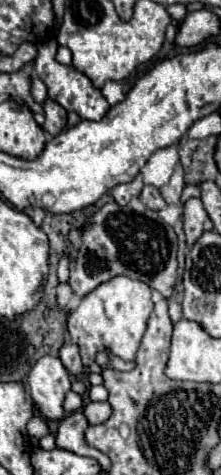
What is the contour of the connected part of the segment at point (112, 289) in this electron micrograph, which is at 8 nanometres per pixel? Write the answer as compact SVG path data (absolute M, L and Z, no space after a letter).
M125 274L101 282L93 292L83 296L79 306L69 314L67 326L71 340L81 350L85 368L89 368L89 364L95 360L95 354L105 348L111 348L111 352L123 360L133 360L151 312L151 286L141 280L133 280Z

